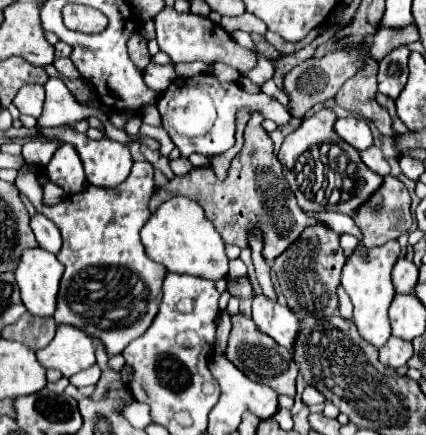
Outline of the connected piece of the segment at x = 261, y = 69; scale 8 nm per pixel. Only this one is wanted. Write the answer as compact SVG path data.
M260 56L260 62L256 64L256 70L252 70L252 74L246 74L250 80L254 80L256 84L264 84L264 82L268 82L268 80L272 80L272 76L274 76L274 66L264 58L264 56Z

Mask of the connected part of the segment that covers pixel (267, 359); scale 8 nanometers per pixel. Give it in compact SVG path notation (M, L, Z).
M242 314L232 318L232 332L230 332L228 348L226 348L226 358L236 368L240 368L250 380L254 380L258 384L266 384L278 394L288 394L288 396L296 394L294 382L298 376L298 366L296 366L296 362L292 362L292 354L284 346L274 342L270 336L260 334L260 330L252 322L252 318L246 318Z

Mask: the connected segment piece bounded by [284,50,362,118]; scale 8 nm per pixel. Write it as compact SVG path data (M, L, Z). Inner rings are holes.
M332 52L332 54L326 54L324 58L316 60L316 58L310 58L302 64L298 64L296 68L292 68L286 78L284 78L284 88L288 90L288 98L290 98L290 112L296 116L296 118L304 118L304 114L318 102L326 102L330 98L334 98L334 94L340 90L340 86L356 74L356 70L362 66L362 60L358 58L358 52L350 52L350 54L344 54L344 52Z

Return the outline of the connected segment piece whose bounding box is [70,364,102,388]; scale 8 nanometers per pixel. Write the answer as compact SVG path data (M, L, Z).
M94 364L94 366L86 368L84 372L78 372L76 376L72 376L72 378L70 378L70 384L74 384L76 388L80 388L80 386L94 386L94 384L98 382L100 374L102 374L100 366Z

